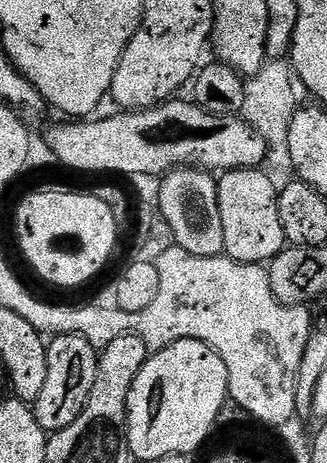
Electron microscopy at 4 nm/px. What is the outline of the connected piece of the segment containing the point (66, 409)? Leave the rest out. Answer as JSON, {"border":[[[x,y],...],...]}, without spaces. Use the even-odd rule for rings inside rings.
{"border":[[[52,336],[48,344],[48,360],[46,383],[41,394],[34,403],[36,421],[45,433],[61,432],[70,422],[82,414],[86,402],[90,398],[90,390],[94,390],[94,378],[98,374],[100,361],[98,350],[86,342],[81,336]]]}

